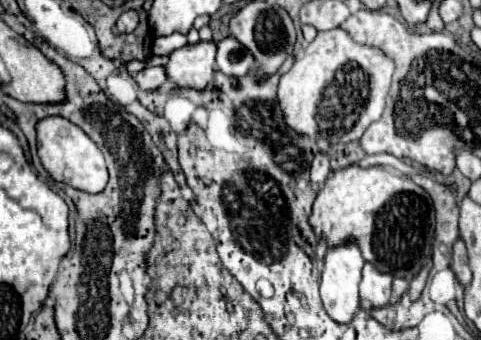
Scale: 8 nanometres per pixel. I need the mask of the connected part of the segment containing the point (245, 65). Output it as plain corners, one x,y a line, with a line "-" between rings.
230,35
218,43
216,53
218,71
232,77
244,77
252,67
254,67
254,55
236,37

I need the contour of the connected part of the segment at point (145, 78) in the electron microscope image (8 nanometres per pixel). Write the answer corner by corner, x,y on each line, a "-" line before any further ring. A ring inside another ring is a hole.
156,65
156,67
146,67
140,73
136,73
136,83
140,89
158,89
162,83
166,83
166,67

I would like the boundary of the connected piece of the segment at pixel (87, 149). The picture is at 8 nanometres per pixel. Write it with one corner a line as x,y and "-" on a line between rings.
48,117
38,123
38,157
44,169
60,183
86,193
100,193
108,183
108,171
102,151
96,143
74,123
62,117

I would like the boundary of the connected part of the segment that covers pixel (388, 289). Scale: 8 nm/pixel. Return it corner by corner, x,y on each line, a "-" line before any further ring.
366,263
362,269
360,281
360,299
372,307
384,307
390,303
392,293
392,275
380,271
372,263

